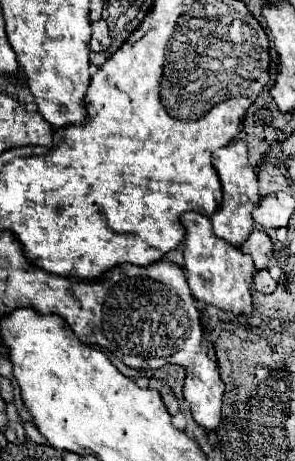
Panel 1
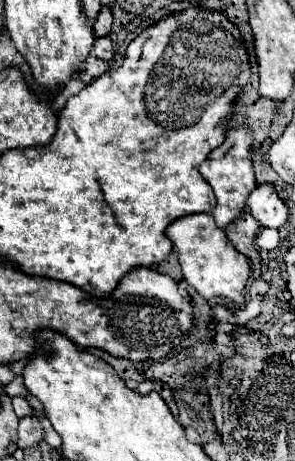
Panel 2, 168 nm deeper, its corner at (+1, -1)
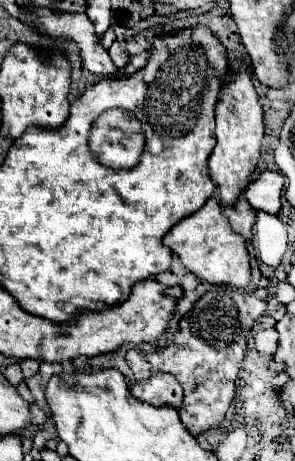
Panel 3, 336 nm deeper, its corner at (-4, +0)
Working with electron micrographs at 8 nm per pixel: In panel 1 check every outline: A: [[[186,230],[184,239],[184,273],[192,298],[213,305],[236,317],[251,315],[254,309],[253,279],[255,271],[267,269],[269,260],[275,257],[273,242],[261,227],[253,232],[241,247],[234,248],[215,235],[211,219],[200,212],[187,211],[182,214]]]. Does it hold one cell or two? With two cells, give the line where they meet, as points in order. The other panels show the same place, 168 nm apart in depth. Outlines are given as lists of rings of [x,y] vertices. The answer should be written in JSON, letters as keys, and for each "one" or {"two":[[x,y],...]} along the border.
{"A":{"two":[[238,249],[251,259],[256,270]]}}

